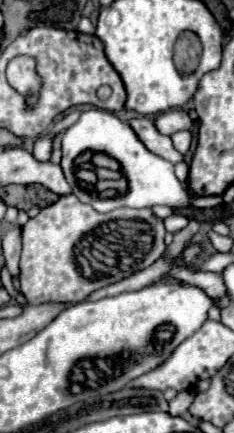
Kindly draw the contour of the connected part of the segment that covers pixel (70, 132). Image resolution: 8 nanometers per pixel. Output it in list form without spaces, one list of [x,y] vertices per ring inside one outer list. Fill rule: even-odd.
[[[102,109],[84,111],[80,115],[78,123],[66,129],[66,133],[62,135],[62,169],[64,169],[66,181],[72,185],[72,193],[82,203],[92,205],[98,213],[108,213],[118,207],[154,207],[154,205],[166,205],[172,209],[192,207],[190,193],[186,191],[186,185],[180,183],[174,175],[174,165],[170,161],[150,153],[126,121],[120,121],[116,115],[102,111]],[[84,151],[98,151],[98,153],[106,153],[106,155],[114,157],[120,163],[124,177],[128,179],[128,191],[114,199],[98,199],[86,191],[80,191],[72,165],[74,165],[74,159]]]

